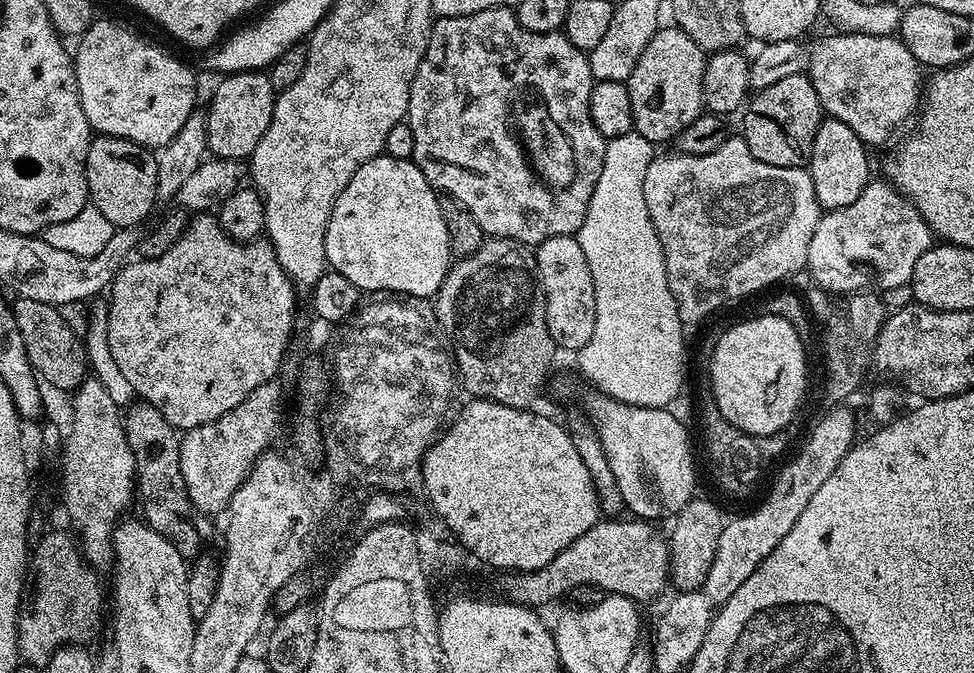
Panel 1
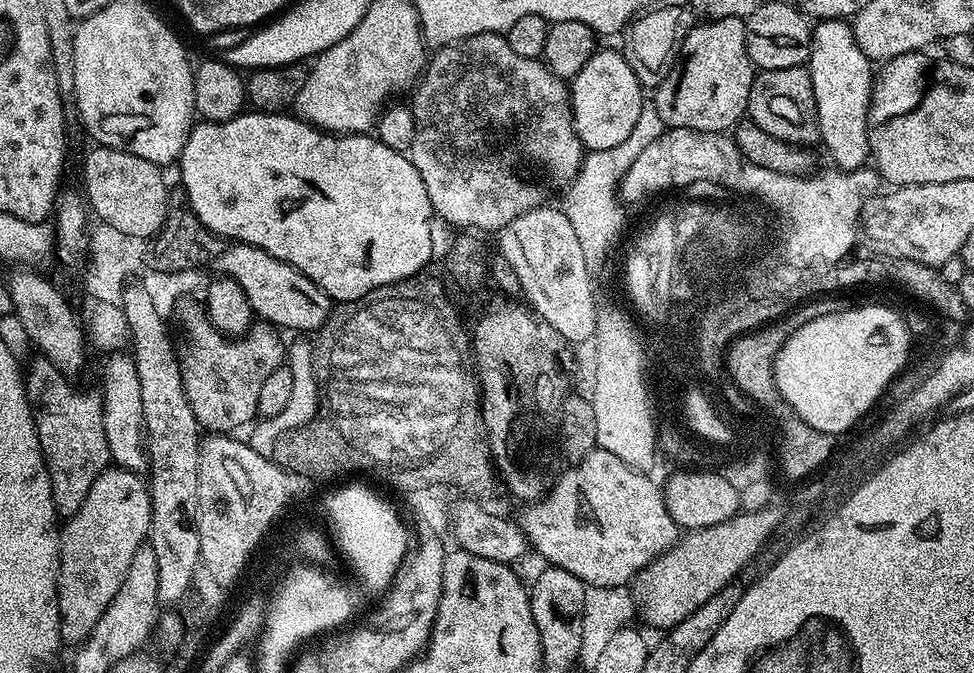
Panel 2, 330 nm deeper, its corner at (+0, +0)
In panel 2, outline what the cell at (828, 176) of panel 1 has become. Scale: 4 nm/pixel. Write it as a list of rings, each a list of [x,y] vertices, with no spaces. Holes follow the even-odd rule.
[[[847,19],[822,20],[812,30],[812,52],[806,61],[810,82],[814,86],[814,102],[820,127],[819,143],[824,144],[828,156],[841,172],[852,172],[869,163],[868,147],[868,108],[872,105],[872,86],[874,83],[874,64],[860,49],[852,25]]]

